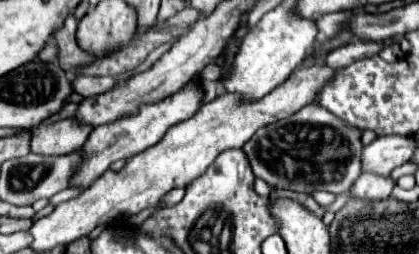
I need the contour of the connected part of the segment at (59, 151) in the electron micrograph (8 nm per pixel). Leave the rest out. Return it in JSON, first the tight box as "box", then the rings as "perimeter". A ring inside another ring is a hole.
{"box":[32,118,92,156],"perimeter":[[[72,118],[54,124],[40,124],[32,128],[32,152],[44,156],[72,154],[84,146],[88,132],[92,132],[92,128],[84,128],[84,124],[76,124]]]}

